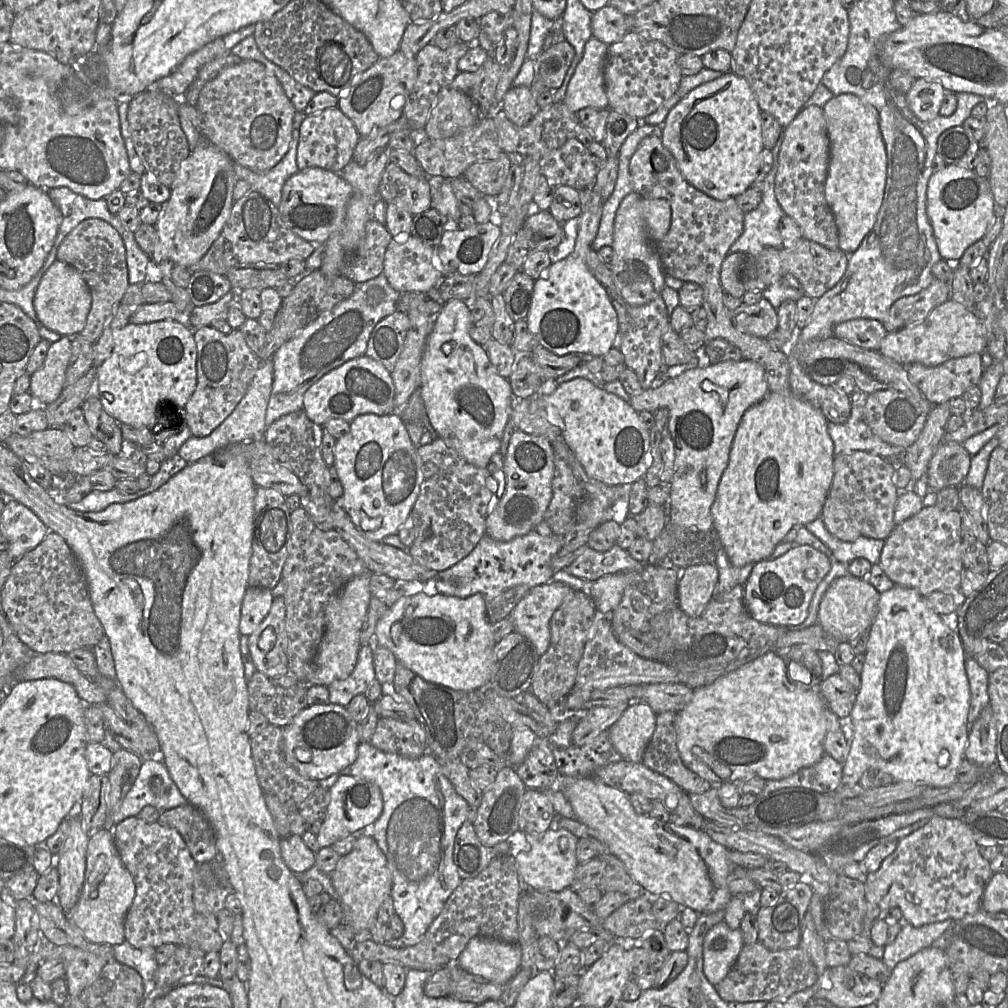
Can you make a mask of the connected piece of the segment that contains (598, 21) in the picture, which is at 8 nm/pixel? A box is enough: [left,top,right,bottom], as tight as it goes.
[591,4,627,46]

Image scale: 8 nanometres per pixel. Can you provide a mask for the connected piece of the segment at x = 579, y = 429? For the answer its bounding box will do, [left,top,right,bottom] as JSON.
[541,378,651,486]

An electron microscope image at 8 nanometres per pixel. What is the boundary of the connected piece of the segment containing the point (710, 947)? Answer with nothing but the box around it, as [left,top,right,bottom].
[703,921,744,985]

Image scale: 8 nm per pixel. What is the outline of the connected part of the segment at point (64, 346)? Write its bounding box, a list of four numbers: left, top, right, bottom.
[29,336,70,407]

